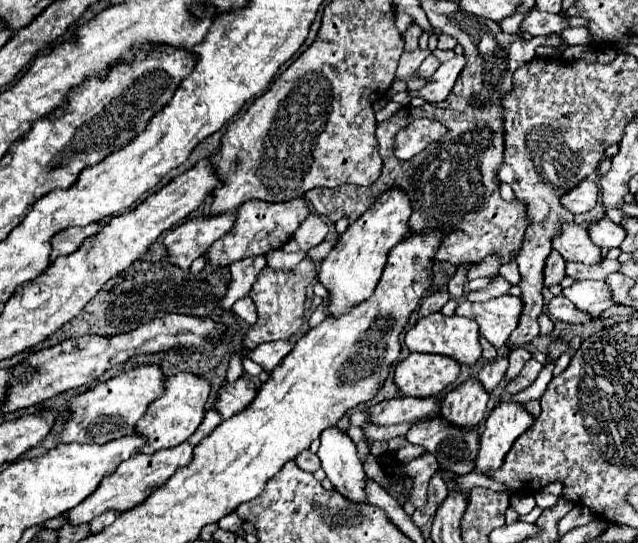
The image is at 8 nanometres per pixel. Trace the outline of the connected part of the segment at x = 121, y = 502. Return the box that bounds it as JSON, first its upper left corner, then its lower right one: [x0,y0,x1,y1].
[67,408,221,526]

